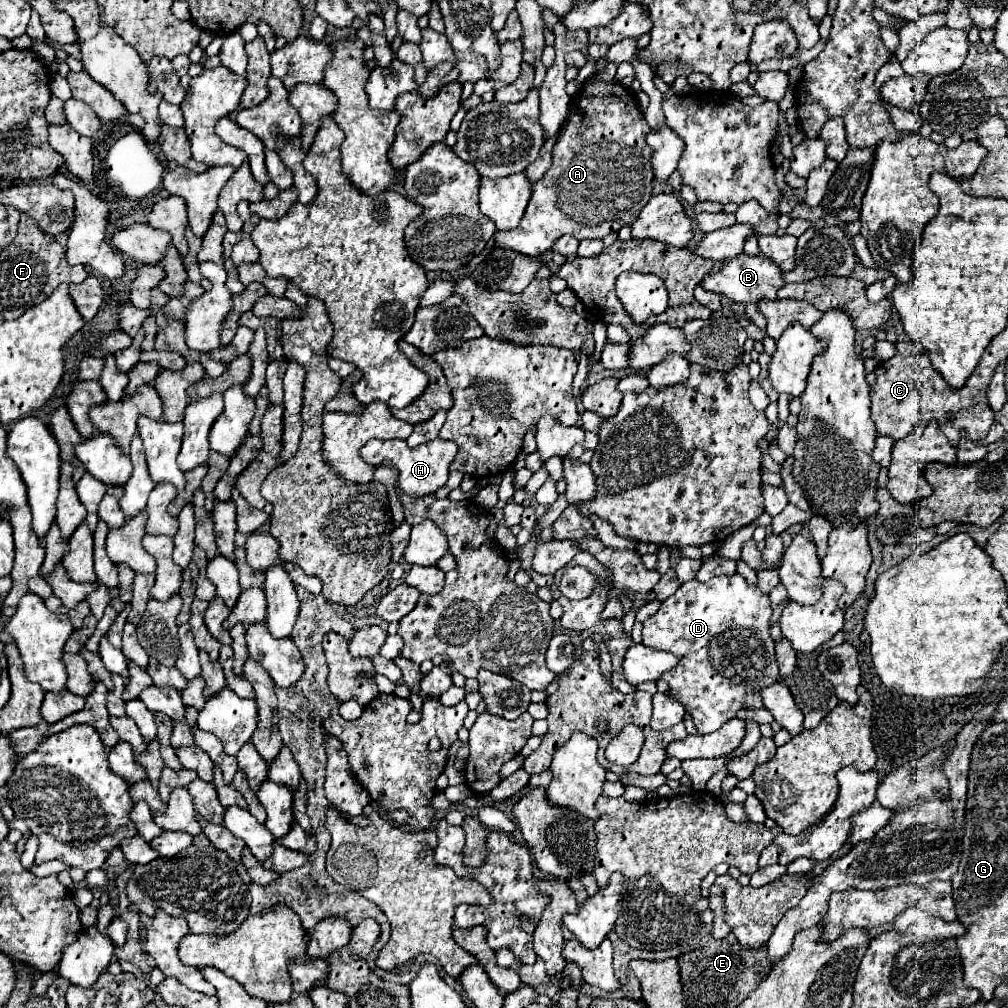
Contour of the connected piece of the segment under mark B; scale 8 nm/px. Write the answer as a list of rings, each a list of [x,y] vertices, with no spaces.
[[[740,254],[736,258],[726,260],[726,264],[722,266],[722,270],[718,274],[708,274],[702,280],[702,288],[722,294],[734,302],[758,302],[758,300],[774,300],[776,292],[786,284],[782,278],[782,268],[778,268],[778,264],[774,264],[772,260],[768,260],[766,256],[746,256]]]

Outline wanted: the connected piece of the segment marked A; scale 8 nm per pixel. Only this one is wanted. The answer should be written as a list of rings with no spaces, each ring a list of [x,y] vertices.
[[[598,78],[586,80],[584,88],[574,96],[570,104],[568,118],[560,128],[560,138],[552,152],[552,166],[534,184],[530,204],[526,208],[520,226],[506,232],[496,232],[494,234],[496,244],[538,258],[542,252],[550,250],[552,244],[564,234],[570,234],[578,240],[586,240],[586,238],[596,240],[596,238],[604,238],[610,232],[618,232],[622,226],[630,226],[652,196],[654,170],[650,164],[652,148],[646,144],[648,132],[650,126],[642,110],[638,108],[636,96],[630,90],[626,92],[616,82],[606,84],[600,82]]]

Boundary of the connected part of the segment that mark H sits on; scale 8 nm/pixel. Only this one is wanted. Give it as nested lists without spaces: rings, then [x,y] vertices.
[[[442,438],[424,442],[416,448],[408,448],[408,444],[404,440],[370,440],[362,448],[362,458],[364,458],[364,462],[368,462],[372,466],[380,466],[384,460],[390,460],[400,472],[400,492],[424,496],[424,494],[436,494],[436,490],[446,484],[448,468],[452,464],[456,452],[458,452],[456,444],[442,440]]]

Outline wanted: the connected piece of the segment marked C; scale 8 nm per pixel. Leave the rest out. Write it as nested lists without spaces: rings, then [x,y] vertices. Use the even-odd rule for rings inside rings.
[[[906,340],[906,342],[896,342],[894,346],[896,346],[896,354],[890,360],[878,364],[878,368],[874,370],[876,384],[870,386],[872,420],[876,422],[878,434],[900,440],[906,438],[916,424],[936,420],[940,424],[940,430],[946,432],[954,448],[962,438],[974,442],[986,438],[994,422],[994,412],[986,404],[984,368],[978,366],[964,388],[952,390],[948,388],[946,380],[932,368],[930,358],[926,356],[926,348],[922,348],[922,344],[914,340]]]

